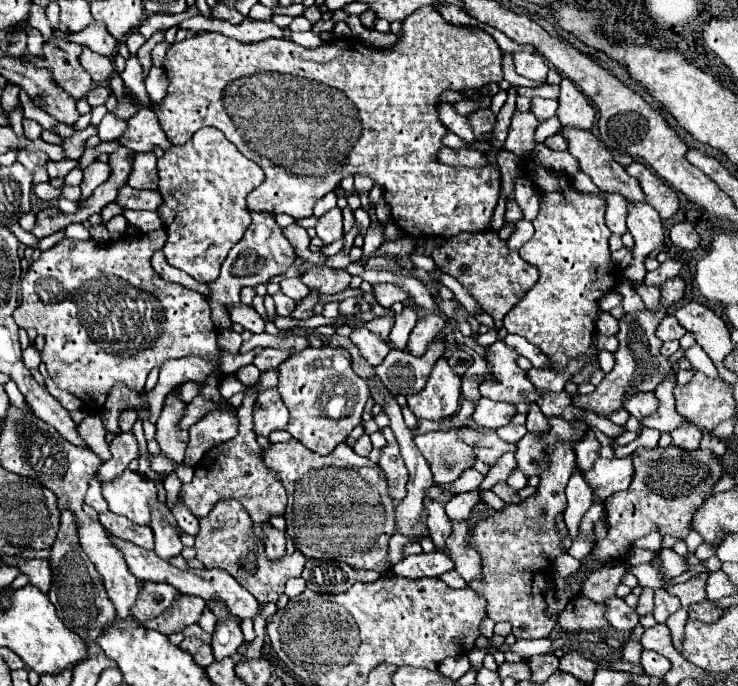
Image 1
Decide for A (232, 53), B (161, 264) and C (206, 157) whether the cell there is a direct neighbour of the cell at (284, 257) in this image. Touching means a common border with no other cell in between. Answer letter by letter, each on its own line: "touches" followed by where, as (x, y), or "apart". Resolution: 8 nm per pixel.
A: touches (262, 211)
B: touches (207, 290)
C: touches (231, 248)

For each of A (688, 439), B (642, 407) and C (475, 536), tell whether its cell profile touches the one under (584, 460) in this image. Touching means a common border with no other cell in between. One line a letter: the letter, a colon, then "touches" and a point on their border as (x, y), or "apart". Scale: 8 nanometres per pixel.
A: apart
B: apart
C: touches (575, 458)

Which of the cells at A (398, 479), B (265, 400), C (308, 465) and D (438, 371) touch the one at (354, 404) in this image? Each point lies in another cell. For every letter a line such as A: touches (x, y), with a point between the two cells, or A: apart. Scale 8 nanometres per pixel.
A: apart
B: touches (285, 405)
C: touches (316, 451)
D: apart

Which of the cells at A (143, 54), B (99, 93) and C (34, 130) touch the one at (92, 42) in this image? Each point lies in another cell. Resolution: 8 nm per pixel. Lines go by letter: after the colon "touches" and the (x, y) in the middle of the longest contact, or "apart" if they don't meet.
A: apart
B: apart
C: apart

